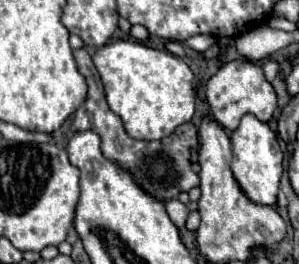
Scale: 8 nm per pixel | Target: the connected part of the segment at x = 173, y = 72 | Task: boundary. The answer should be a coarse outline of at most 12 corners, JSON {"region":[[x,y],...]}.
{"region":[[136,41],[94,53],[132,139],[164,139],[195,111],[194,74]]}

